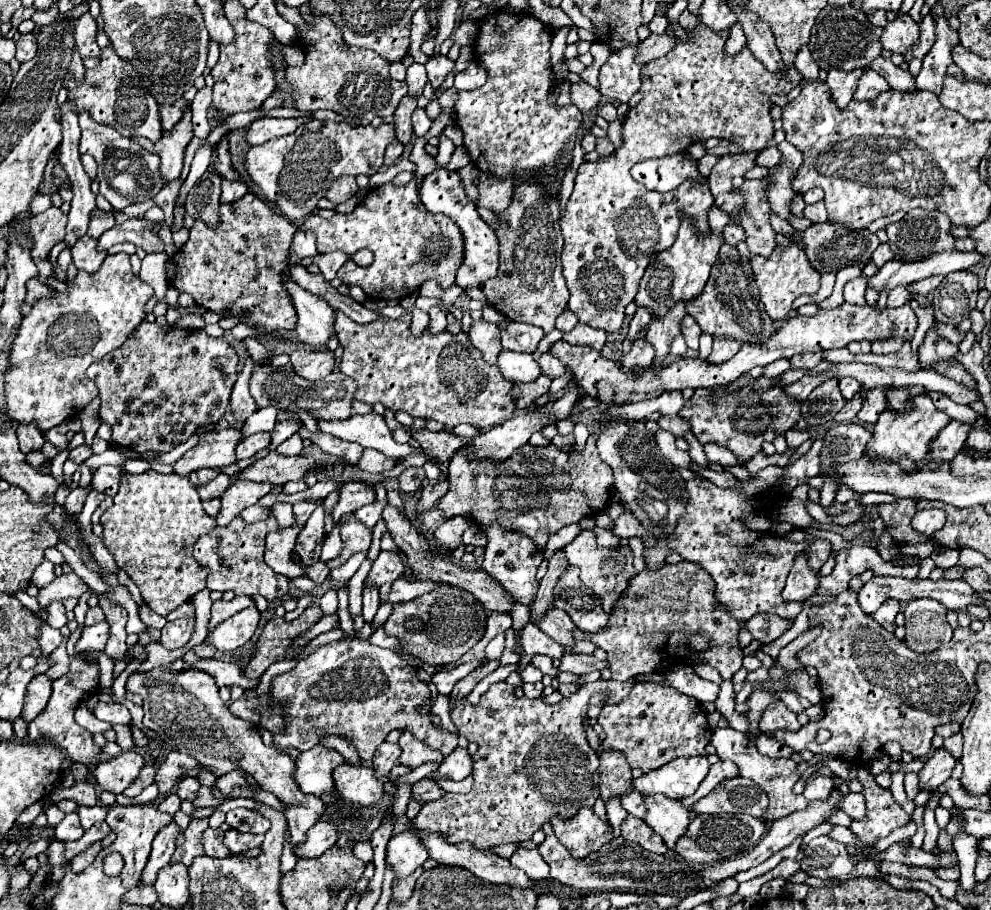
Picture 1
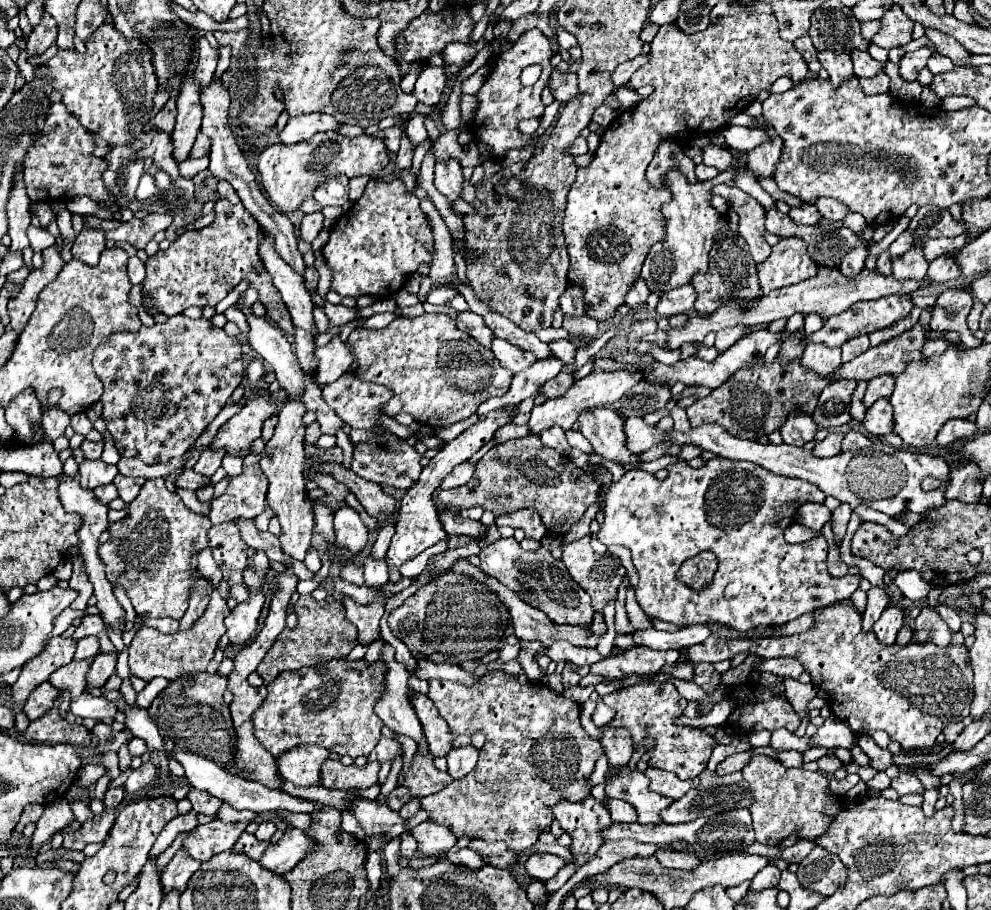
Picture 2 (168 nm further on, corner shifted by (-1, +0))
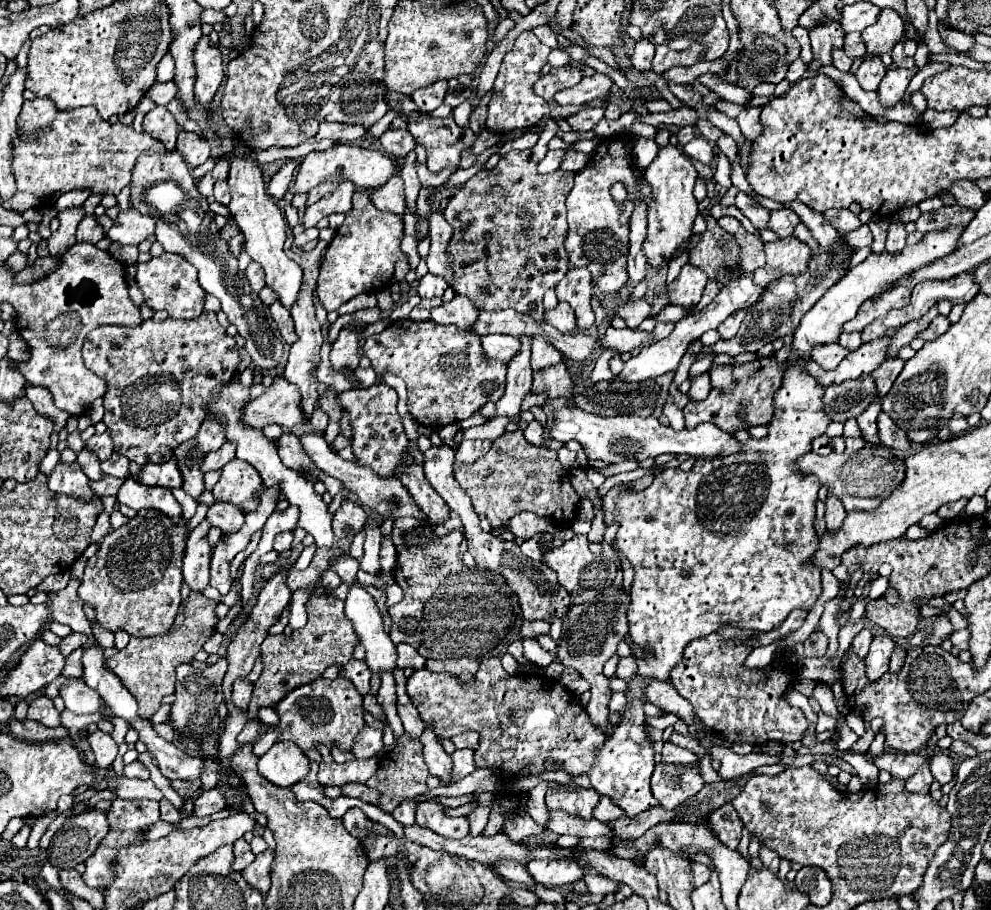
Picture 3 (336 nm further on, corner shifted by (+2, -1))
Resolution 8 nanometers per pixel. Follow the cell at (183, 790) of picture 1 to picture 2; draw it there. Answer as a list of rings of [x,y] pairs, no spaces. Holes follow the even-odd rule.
[[[190,788],[190,792],[188,792],[186,798],[192,802],[192,808],[198,814],[206,814],[206,816],[214,816],[218,812],[218,808],[222,806],[222,800],[218,800],[210,792],[200,792],[196,788]]]

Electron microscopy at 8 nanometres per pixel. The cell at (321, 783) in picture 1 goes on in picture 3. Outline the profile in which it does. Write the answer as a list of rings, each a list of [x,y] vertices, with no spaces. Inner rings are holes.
[[[277,741],[263,757],[257,771],[277,787],[291,787],[309,773],[309,759],[291,741]]]

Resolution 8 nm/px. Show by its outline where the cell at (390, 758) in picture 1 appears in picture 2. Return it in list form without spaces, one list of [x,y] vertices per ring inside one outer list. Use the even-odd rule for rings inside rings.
[[[382,738],[376,748],[372,750],[372,754],[368,756],[368,762],[394,762],[396,756],[402,756],[402,746],[398,740],[390,740],[390,738]]]

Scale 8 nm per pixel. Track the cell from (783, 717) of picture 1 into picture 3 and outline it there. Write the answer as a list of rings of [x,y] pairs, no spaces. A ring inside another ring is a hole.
[[[725,625],[713,631],[709,637],[691,641],[691,645],[685,649],[685,657],[679,663],[679,669],[671,673],[671,683],[677,693],[695,707],[695,713],[703,725],[731,743],[763,745],[767,741],[779,741],[789,745],[801,741],[809,721],[799,707],[789,705],[785,699],[785,693],[797,681],[789,671],[795,671],[797,665],[791,657],[779,655],[767,667],[747,669],[743,663],[753,647],[735,641],[749,641],[751,637],[757,637],[757,633],[751,629]]]

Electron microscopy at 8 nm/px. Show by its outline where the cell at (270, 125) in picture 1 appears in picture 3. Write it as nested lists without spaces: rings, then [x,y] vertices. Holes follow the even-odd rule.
[[[323,123],[315,139],[331,139],[335,143],[349,143],[357,141],[367,133],[363,125],[349,125],[349,123]]]

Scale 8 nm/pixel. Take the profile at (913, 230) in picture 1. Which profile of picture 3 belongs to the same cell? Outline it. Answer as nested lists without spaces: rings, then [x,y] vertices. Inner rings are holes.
[[[943,205],[941,209],[935,209],[931,213],[921,213],[917,219],[917,231],[931,233],[937,229],[945,229],[951,225],[969,225],[971,217],[975,217],[975,211],[961,207],[961,205]]]

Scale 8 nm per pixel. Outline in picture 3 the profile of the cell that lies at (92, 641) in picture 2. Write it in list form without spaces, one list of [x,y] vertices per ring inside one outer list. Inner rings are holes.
[[[81,649],[73,651],[67,661],[65,661],[65,667],[63,667],[63,675],[65,677],[81,677],[83,673],[83,665],[81,665]]]

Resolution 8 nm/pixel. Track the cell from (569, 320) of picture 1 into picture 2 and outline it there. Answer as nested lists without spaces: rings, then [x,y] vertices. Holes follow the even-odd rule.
[[[568,286],[566,292],[562,294],[560,308],[564,316],[584,316],[586,304],[582,300],[582,288],[580,286]]]

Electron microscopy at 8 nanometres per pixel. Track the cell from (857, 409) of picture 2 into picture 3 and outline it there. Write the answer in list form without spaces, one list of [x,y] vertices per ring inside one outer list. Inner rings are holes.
[[[875,403],[875,405],[871,405],[867,411],[863,411],[863,413],[859,415],[859,419],[857,419],[859,429],[861,429],[861,433],[863,433],[863,439],[865,439],[867,443],[881,443],[881,441],[879,441],[879,435],[877,435],[877,417],[879,417],[879,413],[881,413],[881,405]]]

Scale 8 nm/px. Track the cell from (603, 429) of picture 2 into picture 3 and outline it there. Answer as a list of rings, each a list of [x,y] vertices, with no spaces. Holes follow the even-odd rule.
[[[565,363],[559,365],[549,365],[547,369],[541,369],[533,373],[533,389],[537,393],[547,393],[551,399],[555,397],[567,397],[569,405],[573,397],[573,379],[567,373]]]

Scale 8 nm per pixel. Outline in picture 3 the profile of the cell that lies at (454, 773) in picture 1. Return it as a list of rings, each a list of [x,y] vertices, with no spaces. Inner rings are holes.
[[[457,749],[453,755],[453,781],[459,781],[475,771],[475,759],[471,749]]]

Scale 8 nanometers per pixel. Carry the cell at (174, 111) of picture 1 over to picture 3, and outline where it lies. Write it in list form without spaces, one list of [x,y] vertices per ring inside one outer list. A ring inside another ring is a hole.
[[[155,107],[143,119],[143,133],[161,141],[163,145],[167,145],[167,149],[175,149],[179,125],[175,117],[167,111],[167,107]]]

